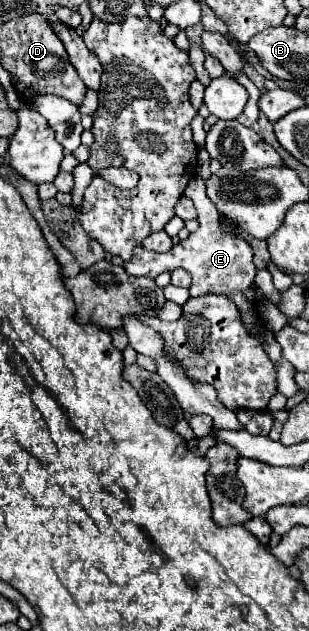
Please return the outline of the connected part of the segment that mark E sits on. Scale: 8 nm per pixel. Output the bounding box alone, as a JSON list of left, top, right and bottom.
[124,177,262,333]

